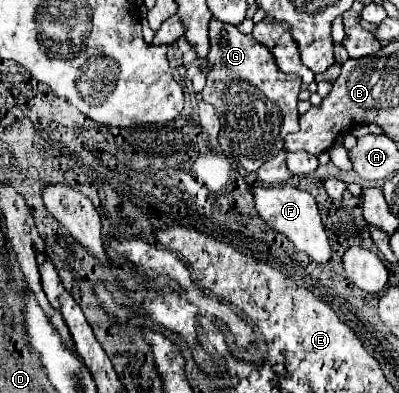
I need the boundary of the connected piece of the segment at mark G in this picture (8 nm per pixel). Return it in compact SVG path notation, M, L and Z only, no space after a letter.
M213 18L211 28L209 28L209 42L211 42L211 48L209 48L207 58L209 58L209 64L213 64L213 68L207 72L203 100L213 104L221 114L221 132L219 132L221 152L225 156L239 160L247 172L257 172L265 160L277 156L277 152L283 148L283 136L287 132L293 132L299 128L297 104L301 80L295 74L283 74L279 70L273 54L263 44L259 44L253 38L253 34L241 34L233 24L225 24L225 22Z

